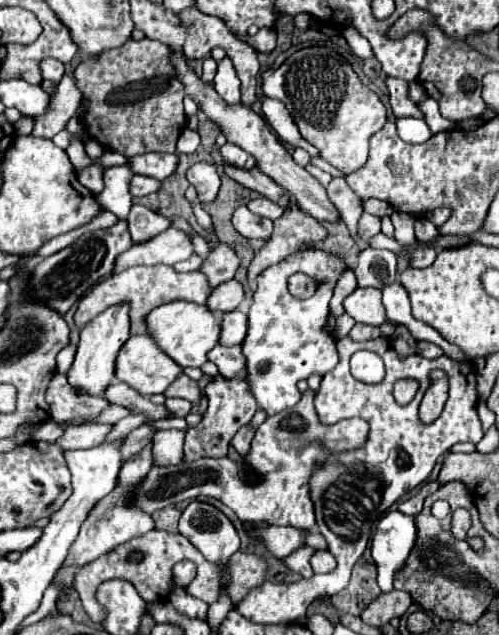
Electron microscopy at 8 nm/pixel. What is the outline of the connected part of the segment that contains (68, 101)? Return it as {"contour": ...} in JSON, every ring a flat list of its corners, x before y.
{"contour":[[65,74,65,78,59,82,57,94,51,98,51,110,35,118,35,128,31,134,41,138,53,138,57,132,65,130,65,124,77,112,81,96,83,94,75,86,75,78]]}

